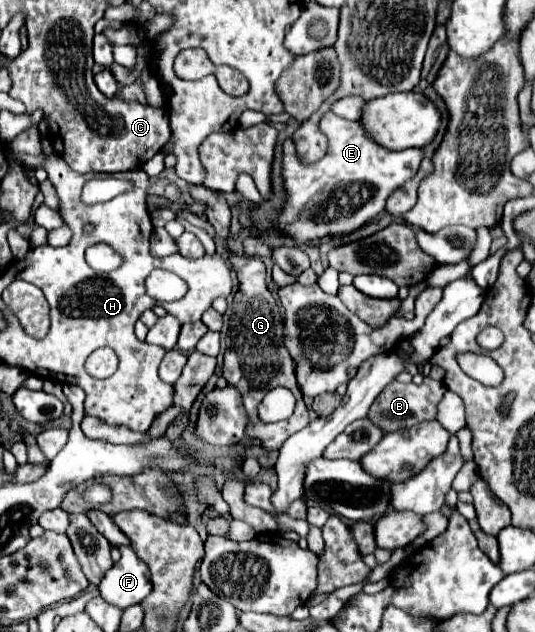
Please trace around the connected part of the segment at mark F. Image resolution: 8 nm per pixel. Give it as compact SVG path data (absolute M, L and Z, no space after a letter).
M131 547L117 549L121 551L121 559L101 579L99 595L111 605L127 609L141 603L151 593L149 569Z

